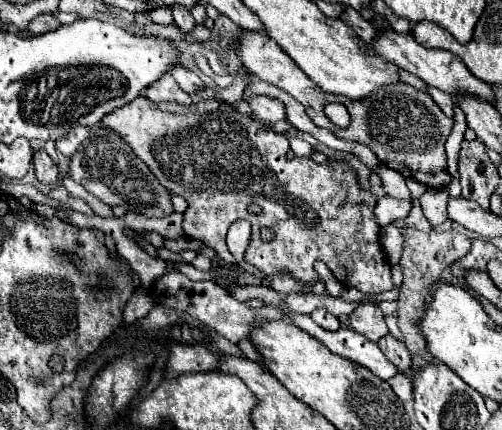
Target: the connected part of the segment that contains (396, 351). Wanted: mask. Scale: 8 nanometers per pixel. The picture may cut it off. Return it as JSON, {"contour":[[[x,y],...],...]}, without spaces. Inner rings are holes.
{"contour":[[[388,334],[388,336],[380,338],[378,348],[380,348],[380,350],[384,352],[384,356],[398,368],[400,374],[406,374],[406,376],[408,376],[412,358],[410,358],[410,352],[406,350],[406,346],[404,346],[400,340],[396,340],[394,336]]]}

